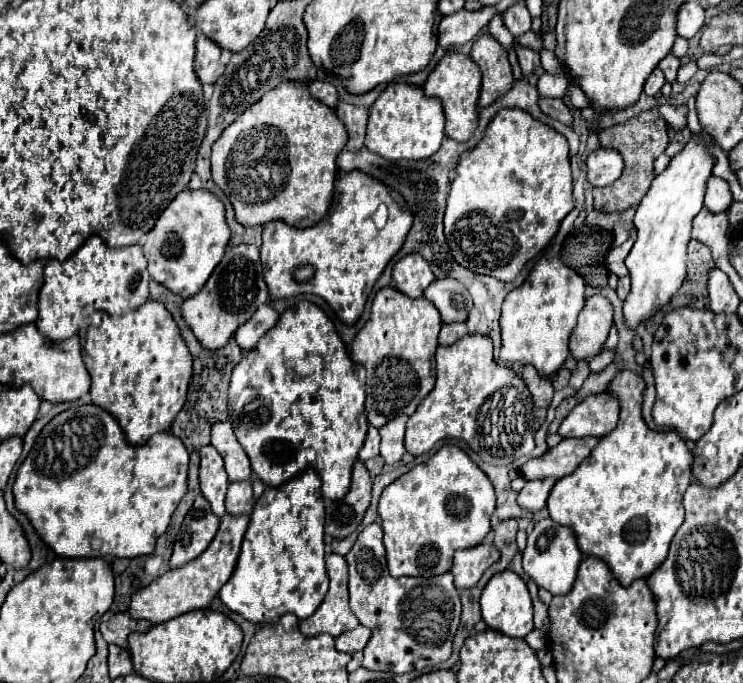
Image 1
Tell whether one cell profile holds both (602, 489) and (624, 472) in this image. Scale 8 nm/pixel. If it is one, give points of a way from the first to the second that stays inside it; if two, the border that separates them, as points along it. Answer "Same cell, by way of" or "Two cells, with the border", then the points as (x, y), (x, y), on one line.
Same cell, by way of (613, 481)

